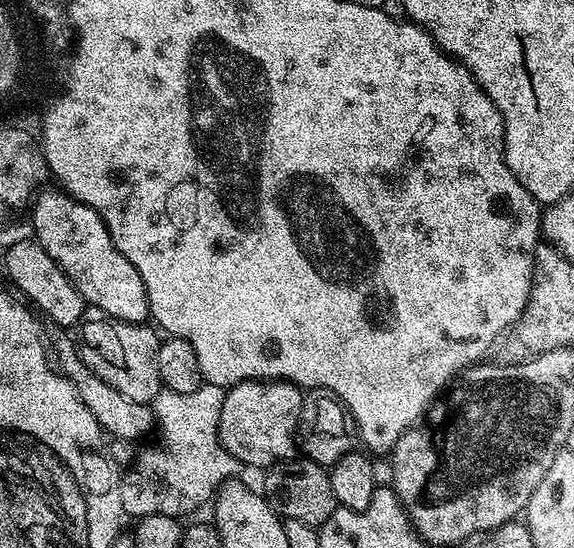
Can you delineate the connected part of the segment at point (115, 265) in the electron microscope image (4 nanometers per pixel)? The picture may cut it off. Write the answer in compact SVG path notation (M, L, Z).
M40 189L30 207L30 229L34 241L39 243L49 256L69 276L69 280L81 292L84 303L88 307L100 306L106 317L120 322L139 324L148 317L147 289L139 281L137 268L117 252L101 216L84 202L79 202L62 189Z

